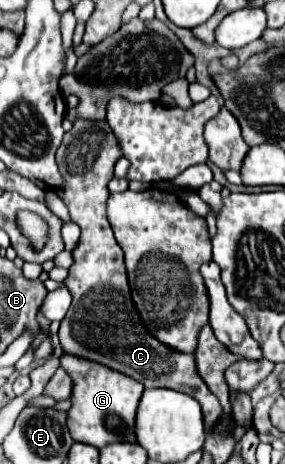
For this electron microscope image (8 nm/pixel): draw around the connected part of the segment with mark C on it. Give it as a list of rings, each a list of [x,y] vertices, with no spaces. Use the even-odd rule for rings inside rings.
[[[77,119],[73,129],[65,133],[59,147],[59,171],[63,175],[63,187],[59,187],[55,193],[69,207],[73,223],[81,227],[81,241],[73,251],[75,263],[65,279],[65,285],[73,295],[73,303],[61,321],[59,341],[65,353],[103,363],[141,381],[147,389],[167,387],[191,395],[199,401],[205,415],[205,427],[209,431],[221,419],[223,409],[217,397],[207,391],[203,379],[199,379],[199,373],[195,371],[195,355],[179,353],[173,347],[159,343],[159,339],[155,339],[143,325],[131,299],[123,251],[115,241],[105,215],[109,197],[107,183],[113,177],[113,165],[119,157],[121,149],[107,121]]]

